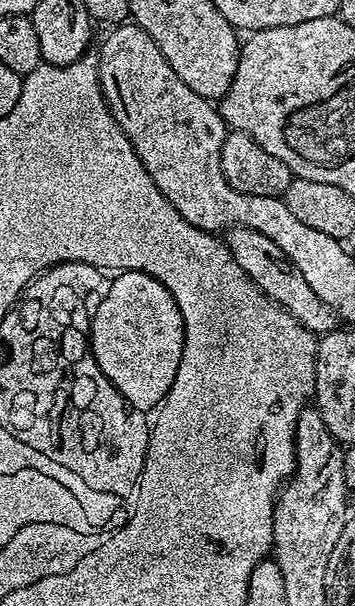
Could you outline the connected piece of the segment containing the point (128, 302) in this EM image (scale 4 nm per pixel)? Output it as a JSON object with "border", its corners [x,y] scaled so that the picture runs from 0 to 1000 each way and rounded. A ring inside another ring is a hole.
{"border":[[[375,449],[366,455],[335,459],[301,497],[276,510],[276,521],[262,525],[248,550],[248,569],[265,596],[296,622],[335,640],[346,657],[380,675],[420,682],[456,667],[496,624],[510,579],[518,576],[518,526],[485,483],[448,459],[417,450],[394,455]]]}

